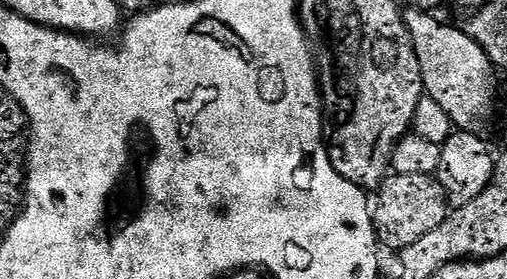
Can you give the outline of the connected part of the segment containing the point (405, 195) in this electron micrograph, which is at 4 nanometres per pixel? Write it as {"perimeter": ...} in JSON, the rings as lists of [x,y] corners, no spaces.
{"perimeter":[[[394,172],[386,176],[381,188],[376,190],[375,204],[372,206],[373,228],[377,230],[377,240],[394,251],[406,249],[411,243],[423,239],[427,231],[435,231],[451,212],[449,200],[436,176],[403,175]]]}

